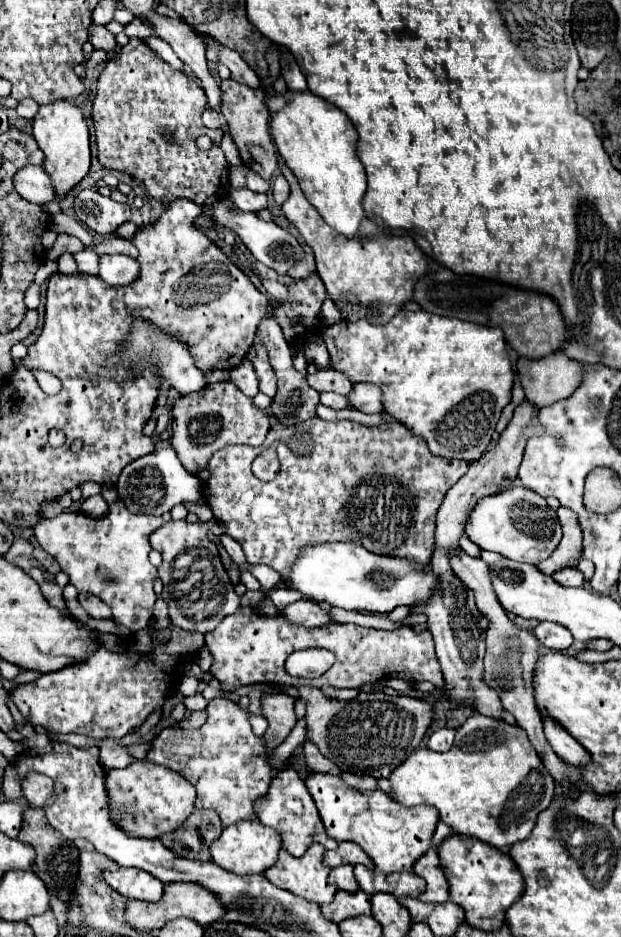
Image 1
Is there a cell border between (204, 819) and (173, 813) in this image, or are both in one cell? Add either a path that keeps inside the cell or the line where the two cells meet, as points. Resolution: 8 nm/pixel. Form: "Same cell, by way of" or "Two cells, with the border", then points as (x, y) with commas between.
Two cells, with the border (160, 839), (163, 834), (174, 832), (178, 827), (181, 827), (182, 823), (194, 812), (195, 808)

